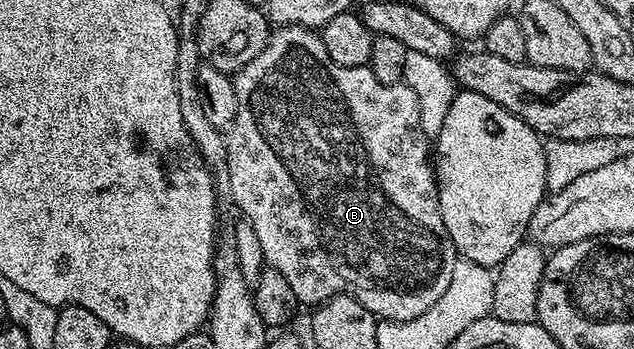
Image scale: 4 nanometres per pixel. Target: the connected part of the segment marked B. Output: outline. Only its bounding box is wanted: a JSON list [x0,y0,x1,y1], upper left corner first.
[226,24,456,320]

